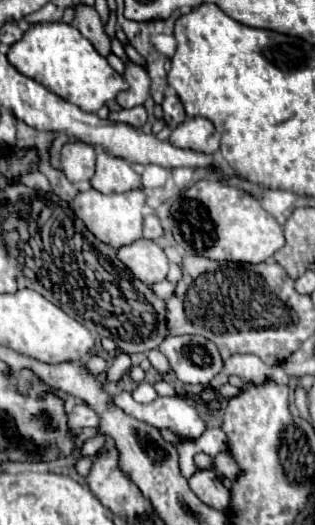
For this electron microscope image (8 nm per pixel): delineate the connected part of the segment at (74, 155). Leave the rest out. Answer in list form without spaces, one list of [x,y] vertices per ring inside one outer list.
[[[69,143],[61,151],[61,171],[71,183],[91,181],[95,175],[95,149],[85,143]]]

